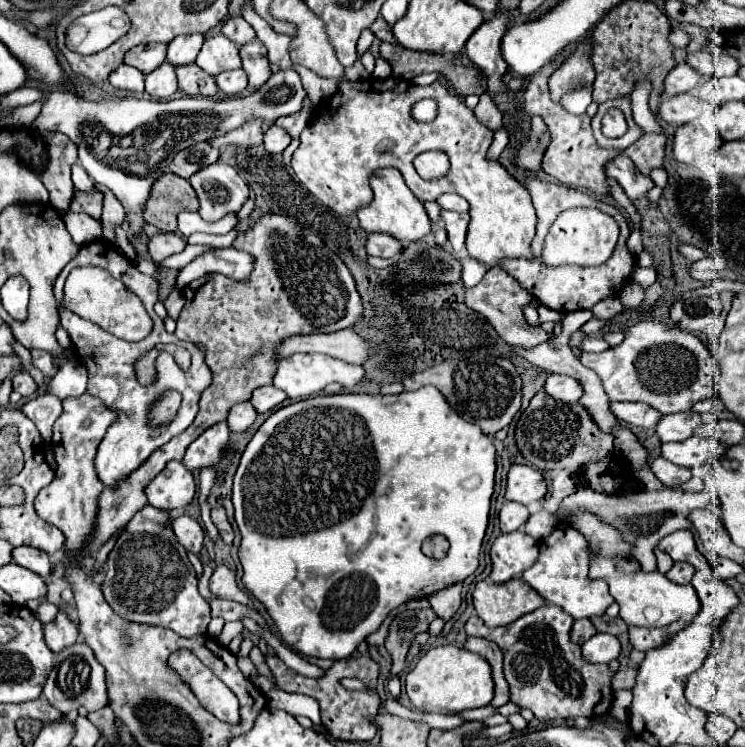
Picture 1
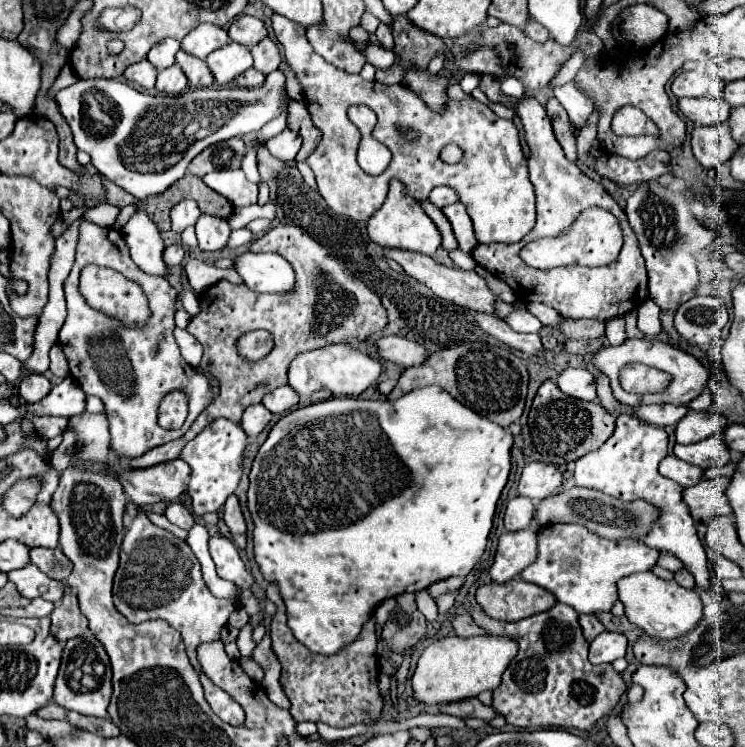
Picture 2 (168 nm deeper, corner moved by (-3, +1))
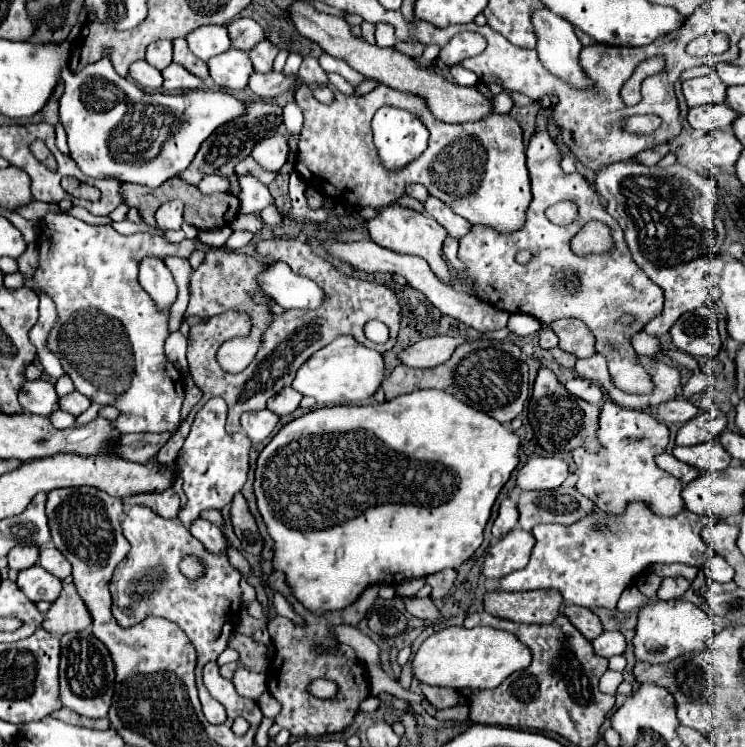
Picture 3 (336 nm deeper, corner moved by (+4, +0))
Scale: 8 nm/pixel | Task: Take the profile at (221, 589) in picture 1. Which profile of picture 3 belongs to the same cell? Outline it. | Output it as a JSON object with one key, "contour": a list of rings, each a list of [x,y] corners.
{"contour":[[[204,519],[194,521],[194,525],[190,527],[190,533],[192,533],[192,535],[206,547],[206,551],[210,551],[212,555],[222,555],[222,553],[226,553],[226,549],[228,549],[222,531],[220,531],[214,523],[210,523],[210,521],[204,521]]]}

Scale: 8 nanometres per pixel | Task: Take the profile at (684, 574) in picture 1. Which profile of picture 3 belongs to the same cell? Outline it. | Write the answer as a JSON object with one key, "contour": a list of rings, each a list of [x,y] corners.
{"contour":[[[668,577],[658,589],[658,599],[680,599],[690,587],[690,581],[684,577]]]}

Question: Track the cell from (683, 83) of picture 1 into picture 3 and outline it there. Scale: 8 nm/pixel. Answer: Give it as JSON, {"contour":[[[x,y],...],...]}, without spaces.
{"contour":[[[712,73],[706,77],[682,81],[682,93],[686,97],[688,107],[722,103],[726,99],[726,85],[720,81],[720,77],[716,73]]]}

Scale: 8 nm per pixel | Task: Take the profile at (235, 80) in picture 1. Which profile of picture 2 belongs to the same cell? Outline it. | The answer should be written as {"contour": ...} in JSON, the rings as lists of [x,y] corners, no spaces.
{"contour":[[[249,68],[247,72],[243,72],[243,74],[235,80],[235,84],[237,84],[237,86],[243,86],[243,88],[257,88],[257,86],[261,86],[263,82],[265,82],[265,74],[257,72],[255,68]]]}

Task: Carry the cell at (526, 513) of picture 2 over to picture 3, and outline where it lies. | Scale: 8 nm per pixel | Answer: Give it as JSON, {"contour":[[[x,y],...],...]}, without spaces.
{"contour":[[[506,497],[500,503],[498,517],[496,517],[494,525],[492,525],[492,535],[494,537],[502,537],[508,531],[512,531],[516,525],[518,525],[518,505],[510,497]]]}

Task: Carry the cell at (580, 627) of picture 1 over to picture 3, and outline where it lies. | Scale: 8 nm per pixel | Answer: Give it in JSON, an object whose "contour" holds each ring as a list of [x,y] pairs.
{"contour":[[[566,605],[564,607],[566,617],[572,621],[572,625],[586,637],[586,639],[596,639],[602,633],[602,625],[600,619],[586,607],[578,607],[578,605]]]}

